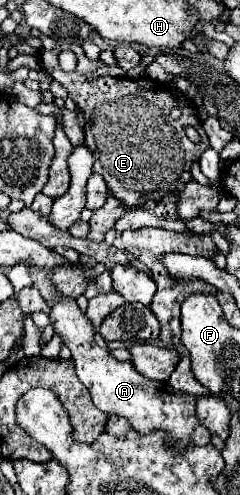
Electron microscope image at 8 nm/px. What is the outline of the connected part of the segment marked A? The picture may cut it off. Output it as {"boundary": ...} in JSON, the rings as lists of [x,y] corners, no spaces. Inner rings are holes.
{"boundary":[[[58,296],[58,302],[50,306],[50,324],[54,328],[54,334],[62,338],[62,344],[66,344],[72,352],[72,362],[76,368],[76,374],[80,382],[88,388],[92,394],[92,402],[96,408],[108,414],[118,414],[130,420],[132,428],[140,434],[146,434],[154,428],[166,430],[166,438],[170,444],[208,444],[210,432],[204,428],[204,424],[196,418],[196,396],[188,396],[186,392],[176,392],[170,388],[168,382],[154,382],[144,378],[132,362],[118,362],[112,358],[112,354],[106,348],[100,348],[94,342],[94,326],[86,318],[86,314],[78,308],[76,300],[68,300],[66,296]]]}

